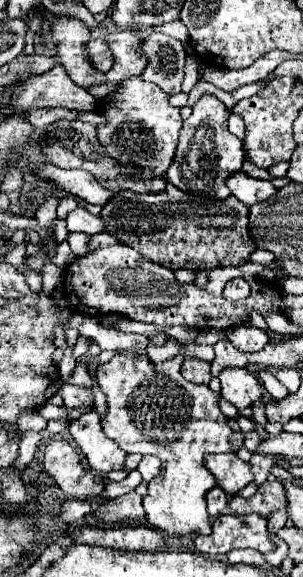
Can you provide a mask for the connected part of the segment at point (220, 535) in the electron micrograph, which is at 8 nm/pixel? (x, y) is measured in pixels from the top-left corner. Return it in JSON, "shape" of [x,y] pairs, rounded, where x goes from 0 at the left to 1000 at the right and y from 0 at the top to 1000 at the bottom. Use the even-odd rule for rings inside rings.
{"shape":[[[851,889],[805,896],[726,893],[700,906],[700,924],[686,931],[647,927],[647,951],[673,962],[746,962],[772,951],[845,951],[851,958],[891,958],[911,945],[891,938],[881,899]]]}

